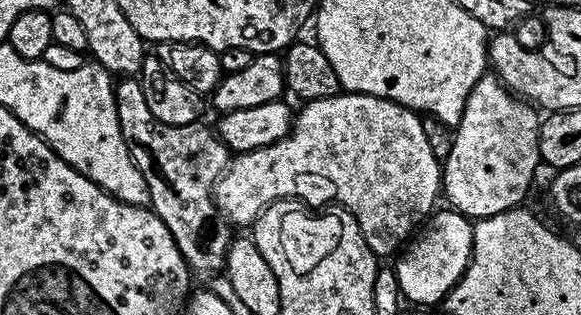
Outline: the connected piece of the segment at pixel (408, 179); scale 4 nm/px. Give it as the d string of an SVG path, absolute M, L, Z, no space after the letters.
M340 92L331 98L312 98L304 101L300 106L303 107L297 110L297 113L294 115L291 123L291 131L287 133L286 138L277 140L265 148L236 153L228 161L227 169L215 181L213 193L215 196L216 211L222 217L226 218L232 227L238 228L238 226L250 227L255 219L263 213L264 208L272 206L274 202L280 200L296 198L306 202L312 208L323 208L328 204L336 202L355 217L357 224L361 228L361 232L365 236L365 244L369 244L369 248L376 256L391 254L396 249L395 254L416 233L415 225L419 221L422 223L436 209L435 197L440 197L441 194L441 162L440 159L435 159L435 150L431 147L430 140L427 139L427 130L423 127L424 119L408 106L402 106L396 102L391 102L388 98L378 98L372 94Z

